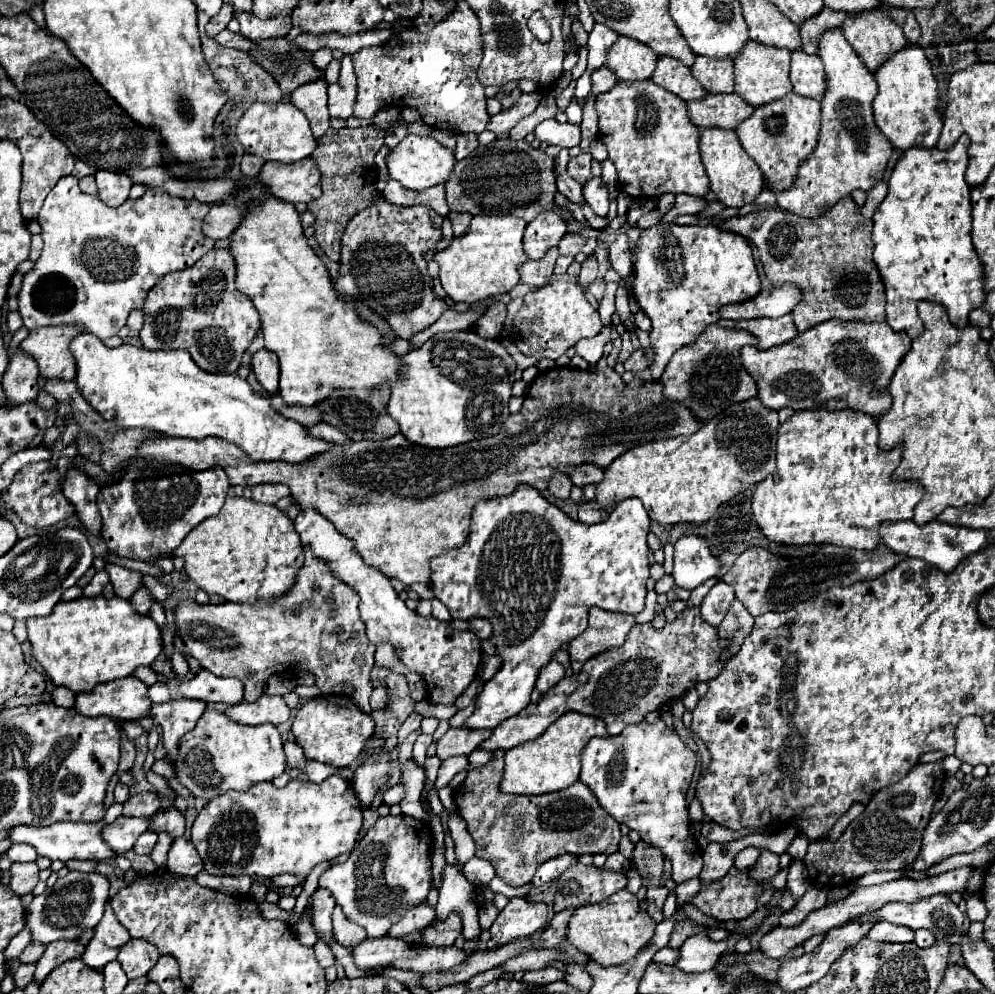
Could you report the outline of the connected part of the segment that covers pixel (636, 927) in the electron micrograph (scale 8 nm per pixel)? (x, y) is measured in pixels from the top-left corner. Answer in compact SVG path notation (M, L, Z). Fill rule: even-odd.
M622 889L606 901L600 901L596 905L578 907L574 911L574 915L570 917L566 939L580 953L588 955L598 965L612 967L612 965L620 965L620 963L632 959L642 947L646 947L646 943L654 935L654 929L656 929L656 923L650 919L648 913L640 911L636 895Z

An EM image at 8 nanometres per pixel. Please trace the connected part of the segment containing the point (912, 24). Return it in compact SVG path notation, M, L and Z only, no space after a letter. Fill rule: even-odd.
M908 11L908 23L904 23L904 35L910 43L916 43L918 37L920 37L920 27L918 27L918 21L914 19L914 15Z

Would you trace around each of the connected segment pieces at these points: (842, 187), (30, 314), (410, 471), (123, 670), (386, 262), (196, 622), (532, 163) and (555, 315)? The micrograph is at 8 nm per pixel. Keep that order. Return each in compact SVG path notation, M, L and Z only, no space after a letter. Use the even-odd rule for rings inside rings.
M838 29L826 31L820 37L818 55L826 67L826 95L820 101L822 103L820 141L818 141L816 151L802 163L794 185L788 191L776 193L778 207L782 207L784 211L790 211L790 213L796 213L800 217L808 217L808 219L816 219L816 217L824 215L828 209L832 209L842 197L850 195L854 189L870 191L874 187L874 183L884 177L886 165L892 155L892 145L886 139L886 135L876 127L874 115L872 115L872 99L876 97L876 79L866 69L866 65L860 61L856 51L848 45L842 31L838 31Z
M68 175L48 193L36 221L42 227L44 249L34 269L24 275L24 285L18 295L18 311L26 329L42 325L78 323L98 339L116 335L132 309L142 309L148 291L166 273L192 267L202 255L214 247L214 239L202 235L202 223L210 205L170 197L158 187L148 187L144 197L124 201L120 207L108 207L96 195L86 195L78 187L78 179Z
M556 367L542 371L528 387L522 411L510 415L496 437L470 441L466 445L448 449L426 449L412 445L402 433L384 441L354 441L350 445L332 445L330 451L316 455L308 463L240 463L238 457L214 457L214 443L222 443L216 437L204 441L194 439L148 439L140 447L136 457L154 457L158 461L178 463L196 471L220 465L232 485L252 487L260 483L284 483L290 487L290 495L300 509L316 509L322 513L342 535L356 543L356 549L364 563L380 569L390 579L400 579L404 585L428 583L430 581L430 559L440 557L448 549L462 547L470 531L472 507L480 499L494 499L510 495L518 485L530 485L538 491L548 487L548 479L554 473L570 475L578 465L592 463L606 469L616 457L632 447L648 441L670 439L678 435L692 435L702 427L702 421L688 411L682 403L674 403L662 395L662 383L646 383L634 377L632 383L624 383L620 375L608 367L606 371L580 371L574 367ZM586 407L586 415L578 411Z
M98 595L98 597L80 597L74 601L60 601L48 617L28 619L26 631L28 631L28 641L32 645L32 655L50 675L52 683L56 687L62 685L74 693L92 691L98 683L108 683L114 679L128 677L134 673L136 667L150 665L162 653L162 639L158 625L148 617L138 615L132 603L120 597L104 599L102 595Z
M382 199L360 211L348 223L342 237L340 275L334 279L336 291L370 305L376 313L386 317L402 339L424 331L446 311L446 301L430 291L432 277L424 261L424 251L442 239L440 229L432 227L428 211L430 207L426 205L400 207Z
M304 547L304 555L306 555L306 559L304 559L304 565L302 565L302 569L300 569L300 575L296 577L296 585L294 585L292 591L288 591L278 603L276 603L276 601L274 601L274 603L262 601L262 603L252 603L252 605L248 605L248 603L222 603L222 605L212 605L212 603L208 603L208 605L200 605L200 603L194 603L194 601L184 601L184 603L174 611L174 625L178 627L180 637L182 637L184 645L186 645L186 649L188 649L188 653L200 663L202 669L210 669L214 675L220 675L220 677L236 677L236 679L240 679L240 681L244 683L244 701L248 701L248 703L256 701L256 699L262 695L264 683L266 683L266 679L268 679L270 675L274 675L274 673L291 673L293 675L297 671L296 669L298 669L298 671L306 671L304 667L308 667L308 671L316 677L316 687L318 687L322 693L332 693L332 687L338 685L338 683L350 683L350 685L354 685L354 689L358 691L358 707L360 707L362 711L366 711L366 713L372 713L370 703L368 703L368 697L370 697L370 693L372 693L372 685L368 685L368 679L370 679L370 671L372 671L372 667L374 667L374 649L368 647L370 643L368 643L368 637L366 637L366 627L364 627L364 621L362 621L360 615L358 615L358 595L354 593L352 587L348 587L346 583L342 583L342 581L338 581L336 577L332 577L332 573L328 571L328 565L326 565L324 561L316 559L308 547Z
M492 141L486 147L478 147L472 155L458 161L450 181L446 183L446 199L450 205L450 211L470 213L470 215L514 215L524 219L526 223L532 221L532 211L546 211L554 207L554 195L556 195L556 175L554 175L554 159L548 157L544 151L534 149L526 141Z
M554 281L524 295L524 305L512 321L512 341L524 355L538 359L558 359L578 339L596 337L602 331L598 311L574 281Z

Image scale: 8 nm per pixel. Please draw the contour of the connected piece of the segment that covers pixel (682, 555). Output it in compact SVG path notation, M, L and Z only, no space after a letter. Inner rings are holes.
M684 535L674 545L674 581L682 589L696 589L720 571L718 559L710 553L704 539Z

